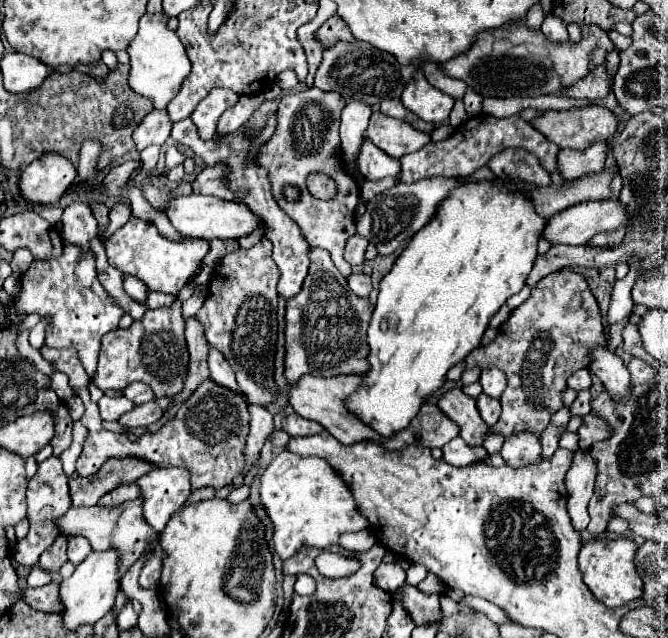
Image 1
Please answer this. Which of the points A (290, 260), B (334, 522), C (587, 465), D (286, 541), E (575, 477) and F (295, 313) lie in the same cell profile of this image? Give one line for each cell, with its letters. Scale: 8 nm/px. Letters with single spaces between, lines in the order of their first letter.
A
B D
C E
F

